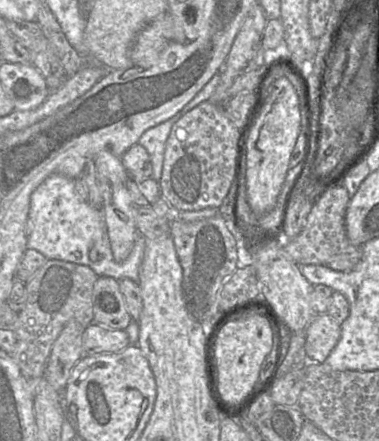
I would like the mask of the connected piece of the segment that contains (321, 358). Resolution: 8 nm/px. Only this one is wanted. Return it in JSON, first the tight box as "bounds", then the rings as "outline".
{"bounds":[305,314,341,362],"outline":[[[329,314],[315,315],[305,330],[306,358],[310,362],[325,362],[341,336],[339,325]]]}

